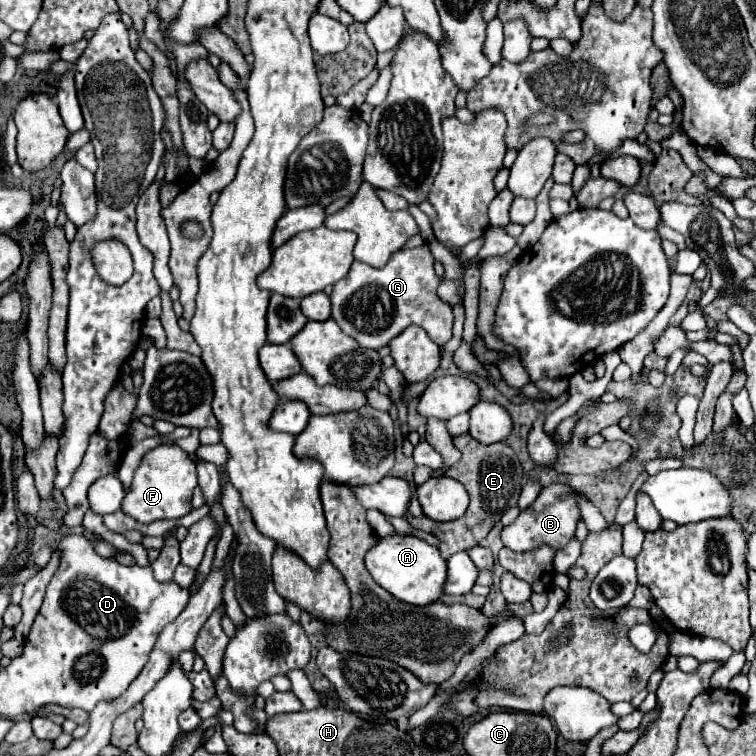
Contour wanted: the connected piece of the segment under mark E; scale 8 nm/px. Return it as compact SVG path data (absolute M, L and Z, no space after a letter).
M468 432L461 437L455 437L455 445L463 453L463 457L459 463L455 463L451 469L447 469L445 475L463 483L463 487L469 491L471 503L467 507L467 513L451 523L437 523L427 517L415 519L409 511L405 514L405 518L413 527L433 533L441 541L439 551L443 557L447 557L447 553L459 553L459 551L469 551L471 547L477 547L481 543L481 539L487 537L487 533L491 531L491 527L495 525L499 515L503 515L509 507L517 505L519 491L521 491L521 479L523 479L523 469L517 459L517 453L509 445L505 445L505 443L483 445L483 443L475 441Z

